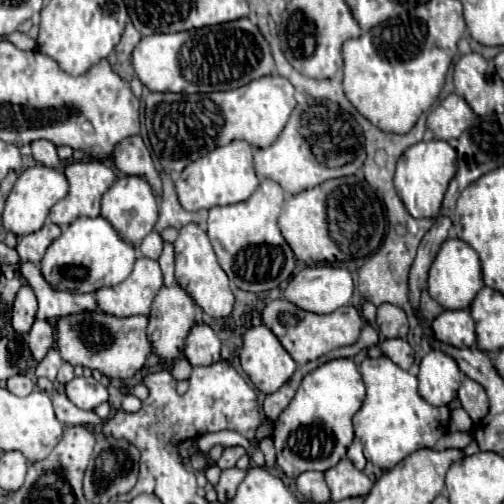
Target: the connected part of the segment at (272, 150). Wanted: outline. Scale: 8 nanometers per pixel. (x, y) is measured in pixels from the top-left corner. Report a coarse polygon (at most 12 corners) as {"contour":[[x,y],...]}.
{"contour":[[298,104],[254,168],[298,194],[366,160],[358,122]]}

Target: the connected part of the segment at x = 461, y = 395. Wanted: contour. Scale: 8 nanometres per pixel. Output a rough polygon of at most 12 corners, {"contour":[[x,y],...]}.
{"contour":[[464,378],[458,400],[474,422],[488,414],[484,388]]}

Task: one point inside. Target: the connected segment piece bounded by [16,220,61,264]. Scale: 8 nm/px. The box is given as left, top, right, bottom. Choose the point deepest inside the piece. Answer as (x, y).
(31, 248)

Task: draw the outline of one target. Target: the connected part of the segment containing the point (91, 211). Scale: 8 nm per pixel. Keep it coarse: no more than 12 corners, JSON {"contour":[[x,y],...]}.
{"contour":[[100,160],[64,168],[70,192],[54,204],[60,228],[100,216],[116,174]]}

